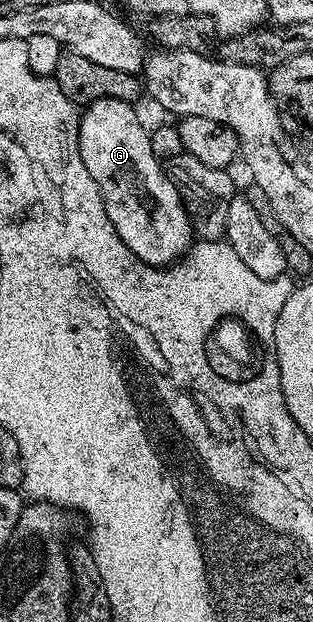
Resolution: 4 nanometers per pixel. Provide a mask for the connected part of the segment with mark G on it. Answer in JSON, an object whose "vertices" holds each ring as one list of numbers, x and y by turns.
{"vertices":[[101,98,89,103,81,111,78,123,80,156,84,160,84,168,88,168,88,176,96,180,98,190,106,202,108,220,112,220,112,228,116,228,120,240,144,264,165,268,177,262,190,249,192,223,177,188,166,175,163,163,156,152,152,152,148,126,142,123,141,116,134,109,129,102,111,98]]}

